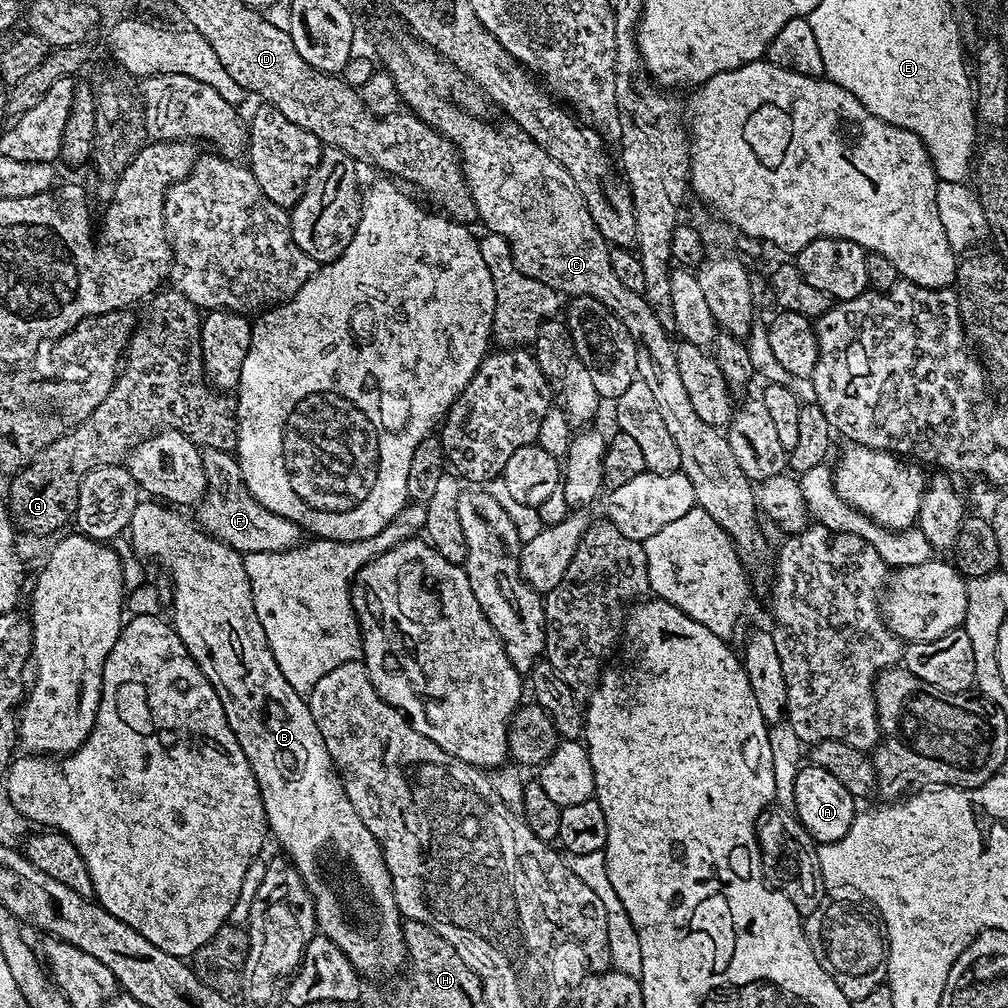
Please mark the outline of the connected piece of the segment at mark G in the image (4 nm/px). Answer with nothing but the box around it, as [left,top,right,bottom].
[6,290,236,536]

